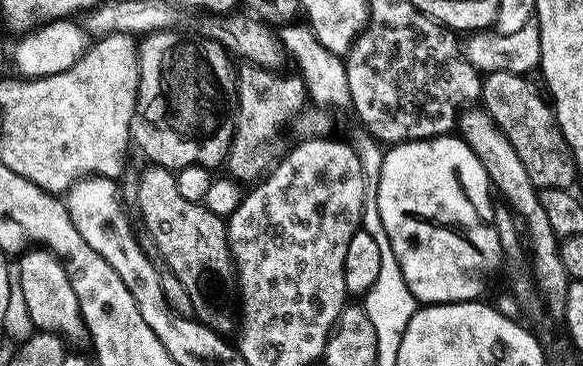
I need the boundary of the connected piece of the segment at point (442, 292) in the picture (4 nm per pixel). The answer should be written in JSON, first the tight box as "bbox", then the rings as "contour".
{"bbox":[377,133,505,305],"contour":[[[450,133],[437,136],[434,139],[409,140],[405,143],[397,143],[386,148],[379,174],[377,185],[377,209],[381,213],[381,225],[385,225],[385,237],[389,237],[389,245],[393,249],[393,257],[397,257],[397,265],[401,265],[401,277],[405,277],[405,285],[409,285],[409,293],[420,304],[430,305],[432,303],[469,303],[480,298],[479,295],[487,287],[487,282],[499,271],[499,266],[504,266],[505,260],[501,241],[497,237],[495,228],[495,207],[491,203],[493,186],[489,176],[486,175],[481,161],[474,155],[472,148],[464,146],[463,155],[459,155],[461,139],[458,134]]]}

